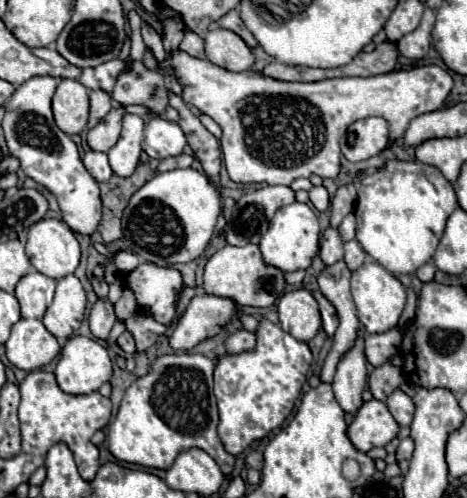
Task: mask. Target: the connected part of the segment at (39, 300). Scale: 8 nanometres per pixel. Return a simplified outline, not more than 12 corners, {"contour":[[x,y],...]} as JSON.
{"contour":[[30,271],[16,285],[22,317],[42,319],[56,281]]}

